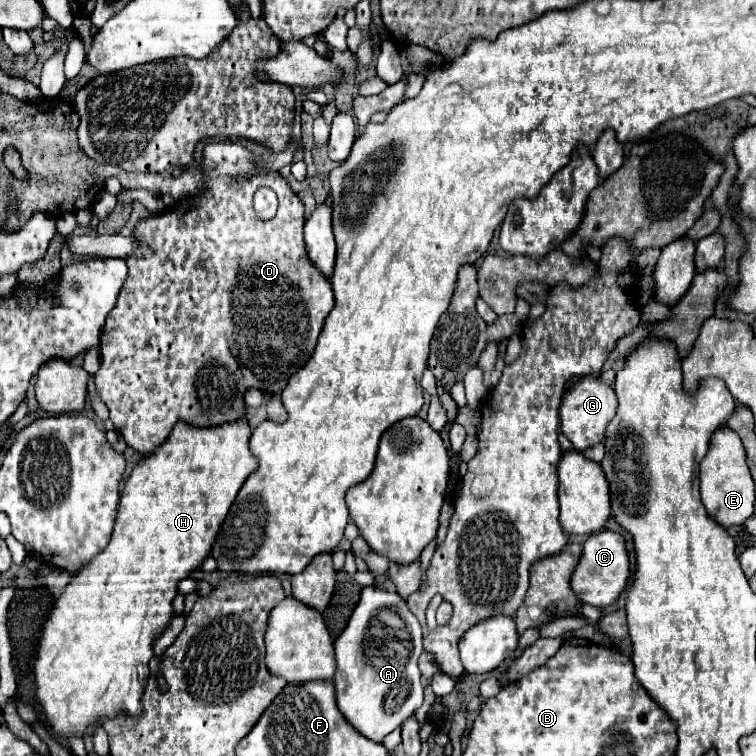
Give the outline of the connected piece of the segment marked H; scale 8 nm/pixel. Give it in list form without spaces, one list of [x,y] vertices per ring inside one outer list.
[[[240,418],[240,422],[230,422],[228,426],[212,426],[212,428],[198,428],[198,426],[188,426],[188,422],[176,422],[176,426],[172,428],[172,434],[162,442],[162,446],[158,446],[152,454],[144,456],[136,466],[134,470],[130,472],[128,476],[128,482],[124,486],[124,492],[122,492],[122,498],[120,498],[120,504],[118,504],[118,518],[116,518],[116,524],[114,524],[114,532],[112,532],[112,538],[108,542],[108,546],[96,554],[74,578],[72,582],[64,588],[62,596],[56,600],[52,612],[50,612],[50,618],[48,622],[44,624],[44,634],[38,642],[38,658],[34,662],[34,674],[36,674],[36,698],[46,714],[46,720],[50,722],[52,730],[56,736],[62,736],[62,738],[70,738],[70,736],[78,736],[82,738],[86,728],[90,724],[100,724],[104,718],[114,718],[118,714],[130,714],[130,716],[138,716],[140,714],[140,696],[144,692],[144,686],[146,686],[146,680],[148,680],[148,674],[150,674],[150,668],[148,668],[148,662],[150,658],[154,656],[152,654],[152,642],[158,634],[164,632],[164,628],[168,626],[168,622],[172,620],[174,612],[172,612],[172,600],[174,596],[178,594],[176,592],[176,586],[180,580],[184,580],[192,570],[196,570],[204,558],[208,556],[212,544],[214,544],[214,538],[238,494],[238,490],[242,488],[244,480],[256,470],[258,462],[256,462],[256,456],[252,454],[250,450],[250,434],[252,434],[252,428],[248,424],[248,418]]]

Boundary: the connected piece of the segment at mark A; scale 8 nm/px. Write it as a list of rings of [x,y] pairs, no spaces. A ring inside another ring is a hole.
[[[368,586],[352,612],[346,630],[336,638],[336,700],[344,718],[366,738],[382,742],[416,708],[422,706],[418,658],[422,654],[422,626],[400,594]]]

